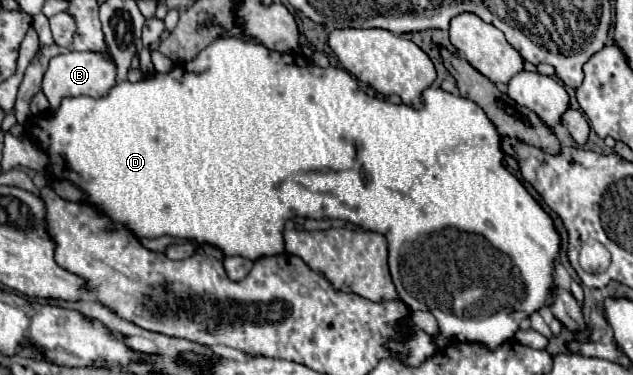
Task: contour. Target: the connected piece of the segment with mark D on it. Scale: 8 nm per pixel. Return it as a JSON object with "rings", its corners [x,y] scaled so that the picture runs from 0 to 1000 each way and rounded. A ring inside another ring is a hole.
{"rings":[[[343,101],[336,117],[318,133],[305,165],[292,171],[286,192],[280,192],[276,176],[267,197],[242,197],[213,224],[201,213],[188,219],[172,240],[166,261],[156,267],[141,256],[103,261],[90,299],[58,309],[49,325],[52,341],[49,347],[43,341],[43,352],[77,411],[81,421],[77,453],[84,461],[84,475],[122,491],[141,523],[144,544],[156,549],[156,560],[163,560],[182,592],[197,597],[216,629],[248,635],[264,624],[276,635],[299,635],[343,656],[352,667],[355,683],[387,683],[393,693],[406,693],[412,683],[431,683],[449,672],[445,619],[450,587],[468,573],[501,587],[507,581],[545,587],[577,613],[599,619],[611,635],[615,651],[615,720],[630,795],[637,795],[637,805],[652,832],[678,827],[690,848],[694,891],[684,896],[690,928],[703,928],[703,917],[712,917],[716,907],[785,928],[785,917],[795,917],[798,907],[807,907],[814,896],[823,853],[855,827],[874,789],[877,757],[874,720],[886,672],[886,629],[877,613],[870,576],[848,544],[848,533],[829,507],[829,496],[795,443],[798,411],[791,397],[791,363],[779,325],[766,309],[766,299],[760,299],[760,288],[747,277],[747,267],[735,267],[728,256],[716,256],[697,235],[681,229],[668,245],[668,272],[671,283],[665,293],[652,293],[649,283],[640,277],[615,277],[608,261],[580,256],[573,235],[564,224],[564,213],[539,181],[523,176],[504,181],[494,176],[479,149],[472,176],[463,144],[441,144],[422,133],[412,117],[397,117],[374,101]],[[299,176],[308,176],[308,192],[299,192]],[[741,624],[760,624],[766,640],[779,651],[760,651],[754,629]]]}

